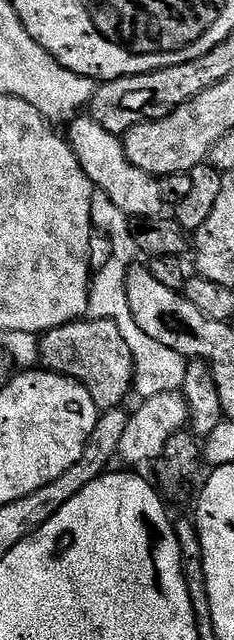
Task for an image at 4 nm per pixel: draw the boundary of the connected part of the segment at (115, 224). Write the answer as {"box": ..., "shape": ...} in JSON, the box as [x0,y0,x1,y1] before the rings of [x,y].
{"box":[87,190,188,397],"shape":[[[99,190],[93,191],[92,205],[90,206],[93,225],[108,224],[108,232],[116,236],[112,240],[112,257],[95,269],[90,280],[88,290],[87,315],[94,320],[112,320],[118,330],[122,330],[122,338],[126,338],[126,346],[130,346],[130,354],[134,358],[136,378],[135,391],[141,397],[157,396],[166,392],[180,392],[184,387],[188,360],[182,354],[170,350],[170,346],[162,346],[162,342],[154,342],[154,338],[148,337],[138,322],[134,322],[134,314],[130,314],[130,298],[126,298],[126,274],[137,259],[136,243],[132,237],[133,221],[106,194]]]}

